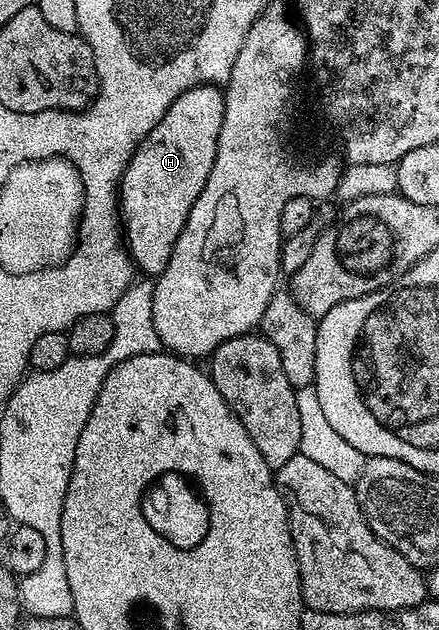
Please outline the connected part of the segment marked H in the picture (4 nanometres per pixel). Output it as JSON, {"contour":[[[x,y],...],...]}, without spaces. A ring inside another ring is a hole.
{"contour":[[[197,85],[194,89],[184,91],[168,111],[164,111],[164,119],[136,147],[126,170],[122,172],[120,182],[120,220],[124,230],[124,240],[130,251],[130,258],[135,266],[142,269],[143,274],[157,275],[168,267],[168,259],[174,250],[180,231],[184,231],[184,223],[188,223],[188,215],[192,211],[192,203],[200,199],[200,191],[204,191],[204,183],[208,183],[208,175],[212,171],[212,163],[216,159],[216,143],[220,139],[220,127],[224,123],[224,93],[216,85]]]}

